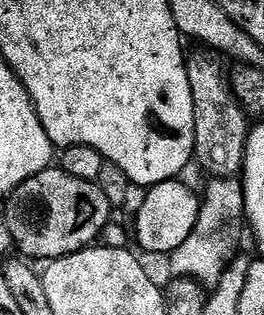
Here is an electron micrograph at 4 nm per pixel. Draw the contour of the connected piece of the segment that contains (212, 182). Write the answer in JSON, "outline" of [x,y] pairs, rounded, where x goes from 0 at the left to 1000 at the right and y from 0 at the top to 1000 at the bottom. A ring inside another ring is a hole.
{"outline":[[[803,565],[788,578],[780,610],[769,606],[765,616],[750,711],[739,714],[735,737],[705,756],[701,775],[636,813],[636,832],[655,879],[742,886],[780,914],[811,914],[894,800],[864,721],[920,689],[924,587],[902,565]]]}

